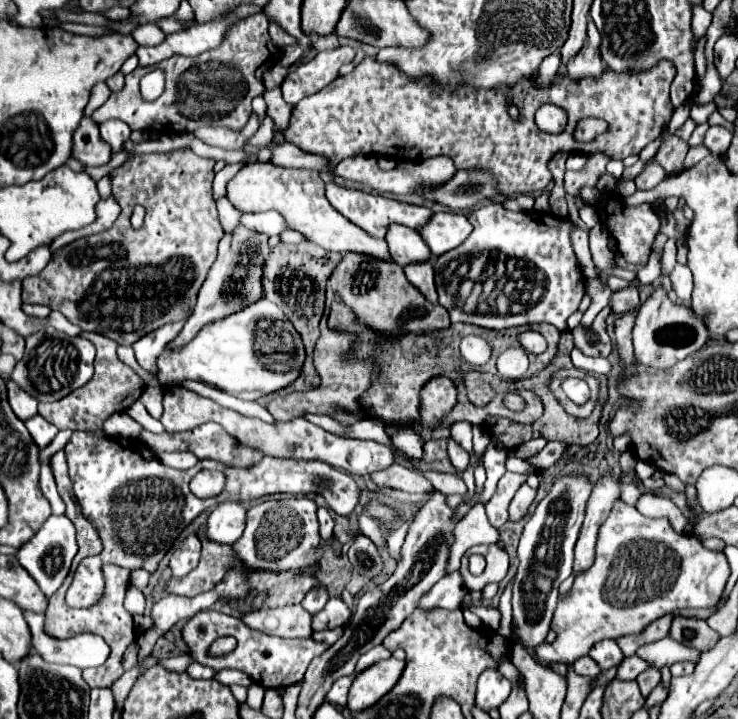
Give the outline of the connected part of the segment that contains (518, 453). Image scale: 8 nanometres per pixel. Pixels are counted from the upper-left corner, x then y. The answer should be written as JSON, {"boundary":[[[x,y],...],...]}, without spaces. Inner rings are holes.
{"boundary":[[[536,438],[536,440],[524,442],[522,446],[518,446],[518,448],[510,450],[510,452],[508,452],[508,456],[516,456],[516,458],[526,460],[526,458],[530,458],[532,454],[536,454],[538,450],[542,450],[542,448],[544,448],[544,444],[546,444],[546,440],[544,440],[544,438]]]}

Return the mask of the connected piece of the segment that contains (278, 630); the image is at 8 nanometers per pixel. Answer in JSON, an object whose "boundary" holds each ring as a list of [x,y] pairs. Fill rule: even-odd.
{"boundary":[[[284,606],[274,610],[258,610],[242,616],[246,626],[280,638],[309,638],[312,635],[312,616],[300,606]]]}

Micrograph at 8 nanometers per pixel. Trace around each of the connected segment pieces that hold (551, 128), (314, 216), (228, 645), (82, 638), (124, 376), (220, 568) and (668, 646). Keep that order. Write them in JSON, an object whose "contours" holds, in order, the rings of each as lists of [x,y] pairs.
{"contours":[[[[546,104],[536,112],[536,124],[548,132],[562,132],[566,126],[566,112],[562,108],[558,110],[558,106]]],[[[270,162],[248,164],[228,182],[228,198],[242,212],[264,212],[264,210],[280,212],[294,230],[302,232],[310,242],[330,252],[342,252],[342,254],[358,252],[390,260],[390,252],[384,240],[372,238],[360,226],[354,226],[348,218],[342,218],[342,214],[338,214],[330,206],[320,176],[284,176],[284,168],[274,166]]],[[[218,638],[218,642],[214,642],[214,646],[210,646],[210,654],[214,656],[222,656],[222,654],[230,654],[236,646],[236,638]]],[[[24,612],[24,618],[32,632],[32,646],[46,662],[86,668],[102,666],[110,654],[108,644],[96,634],[78,634],[68,640],[56,640],[44,634],[44,614]]],[[[82,332],[84,338],[90,338],[96,346],[96,360],[94,360],[94,376],[92,380],[70,392],[66,398],[60,398],[58,402],[40,402],[38,404],[38,412],[52,422],[58,430],[70,428],[70,430],[100,430],[104,420],[108,416],[112,416],[114,412],[124,412],[130,408],[132,402],[136,402],[140,398],[140,394],[144,392],[144,380],[132,370],[128,368],[124,362],[120,362],[116,358],[116,342],[100,336],[100,334],[92,334],[92,332]]],[[[202,526],[196,536],[202,540],[202,558],[200,564],[186,574],[186,578],[170,578],[168,592],[176,596],[196,596],[200,592],[212,590],[230,570],[230,562],[234,560],[232,546],[222,546],[218,542],[210,542],[206,538],[206,526]]],[[[670,636],[642,646],[636,654],[640,658],[652,662],[656,668],[660,668],[664,664],[670,666],[670,664],[680,662],[680,660],[690,660],[696,664],[700,658],[700,650],[690,646],[690,642],[678,642],[678,640],[672,640]]]]}

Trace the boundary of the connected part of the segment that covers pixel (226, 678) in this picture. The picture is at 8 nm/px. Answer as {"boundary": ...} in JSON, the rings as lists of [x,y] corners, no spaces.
{"boundary":[[[222,670],[222,672],[216,672],[214,680],[218,680],[218,682],[222,682],[222,684],[227,686],[233,684],[250,686],[252,684],[252,680],[248,676],[244,676],[244,672],[240,672],[240,670]]]}

